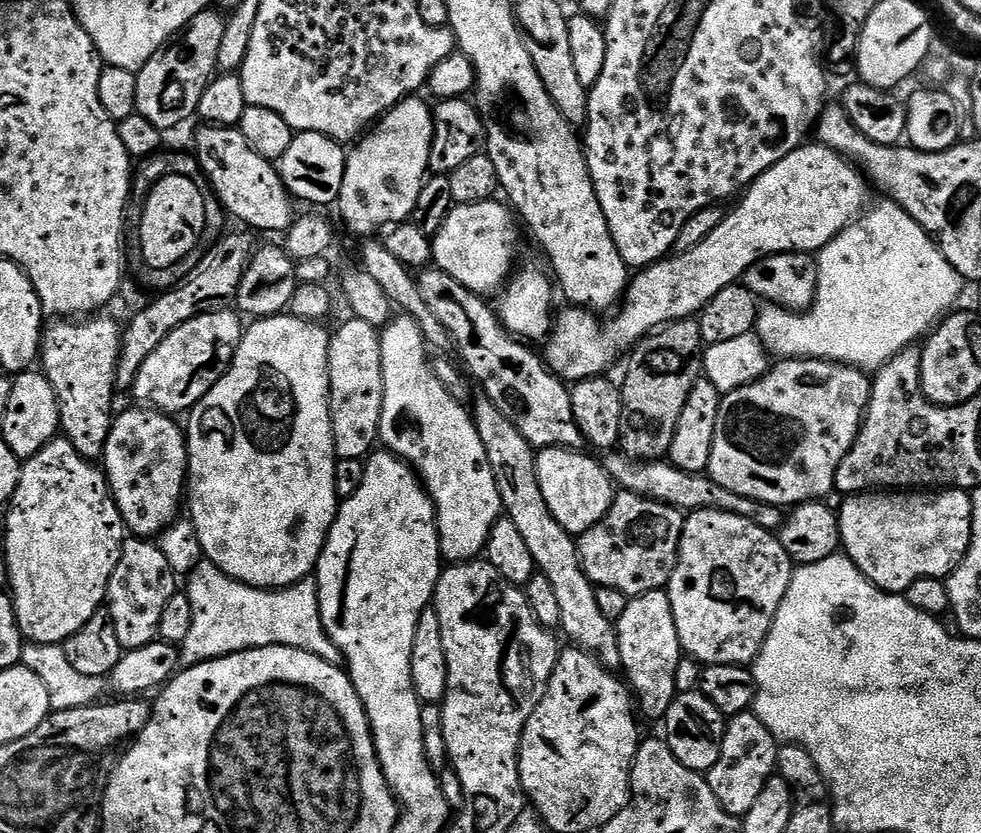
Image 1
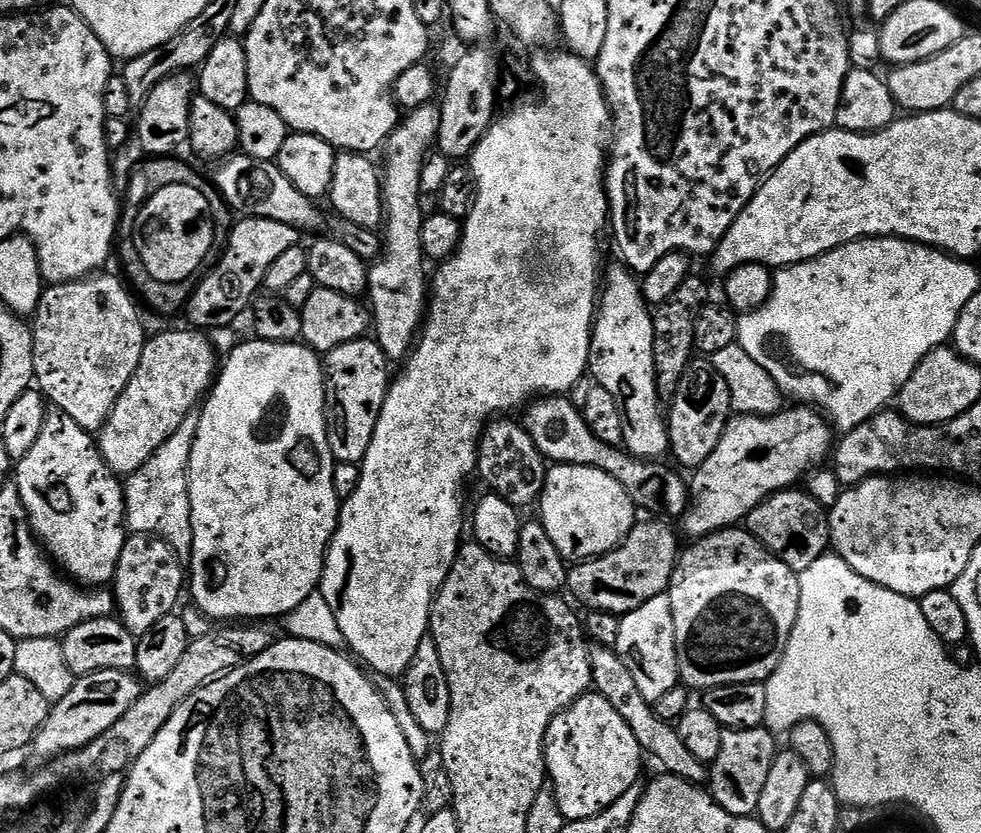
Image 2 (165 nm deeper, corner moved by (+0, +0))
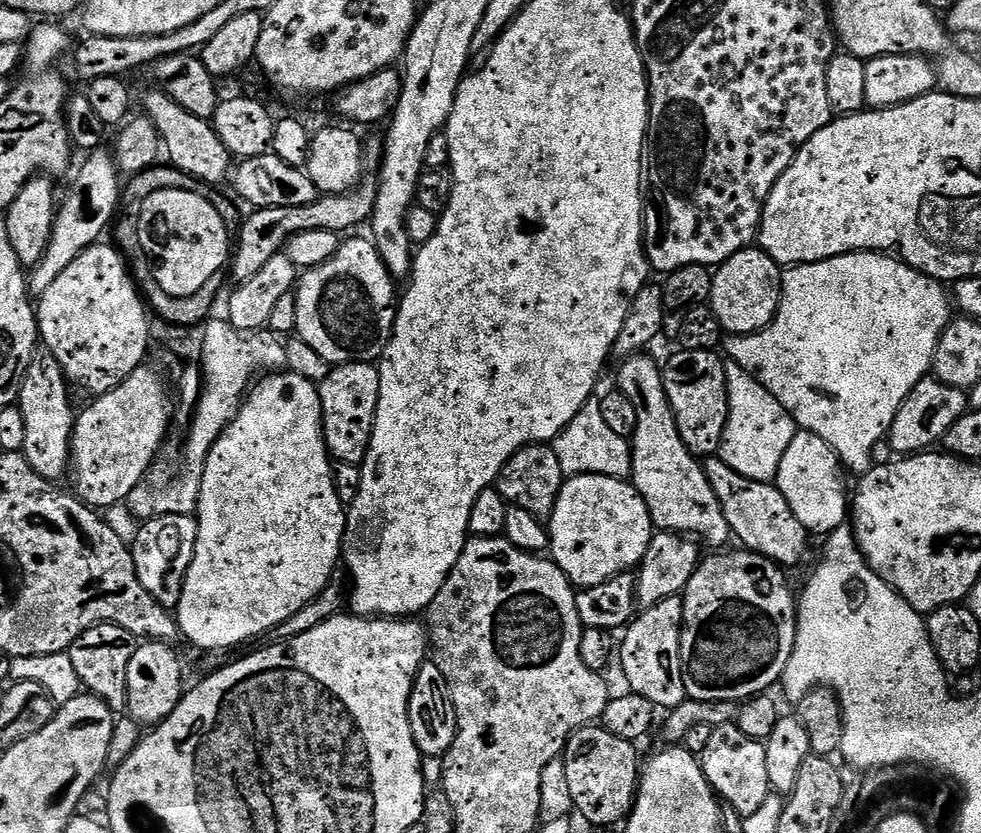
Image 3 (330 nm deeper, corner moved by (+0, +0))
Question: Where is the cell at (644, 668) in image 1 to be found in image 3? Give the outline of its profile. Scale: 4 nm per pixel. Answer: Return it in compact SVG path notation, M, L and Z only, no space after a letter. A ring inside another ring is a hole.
M671 596L654 606L643 609L627 625L618 644L618 668L628 679L627 687L633 692L650 698L660 710L671 710L688 699L686 682L682 682L682 654L680 639L684 629L684 602L680 596Z

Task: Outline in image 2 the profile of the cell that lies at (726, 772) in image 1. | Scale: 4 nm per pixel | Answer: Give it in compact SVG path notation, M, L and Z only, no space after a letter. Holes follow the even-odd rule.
M767 727L754 730L734 730L729 728L722 734L722 750L718 750L718 758L710 765L707 783L712 796L726 810L735 816L753 815L758 806L758 797L766 786L766 777L770 774L770 766L774 766L774 758L778 751L777 737Z

